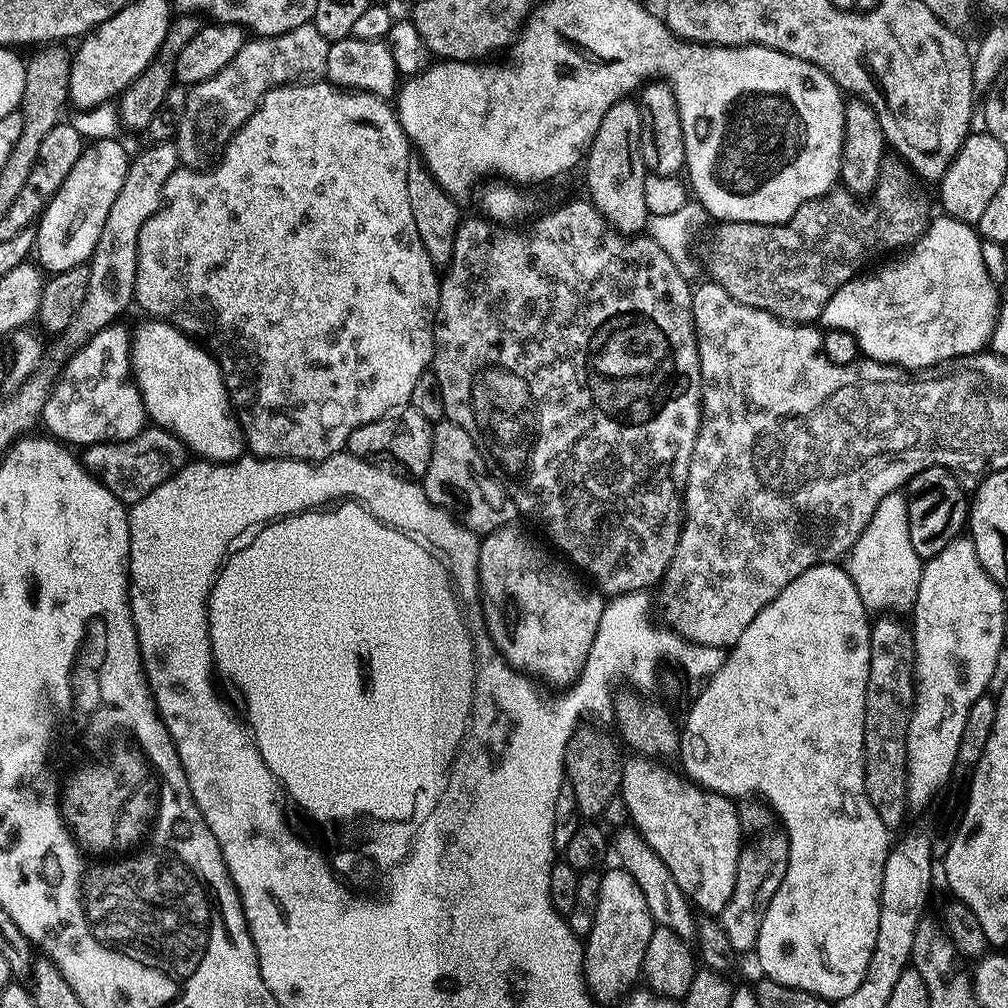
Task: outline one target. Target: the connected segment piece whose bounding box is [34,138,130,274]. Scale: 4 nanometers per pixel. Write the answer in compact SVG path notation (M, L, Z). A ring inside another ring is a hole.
M96 138L85 147L84 153L74 162L74 170L66 174L66 182L54 194L38 217L36 224L35 259L45 273L70 270L76 264L82 264L92 259L92 251L98 242L98 234L102 234L102 225L106 223L106 214L110 214L110 206L114 198L118 198L118 190L122 190L122 182L126 182L126 170L130 152L127 152L116 138Z

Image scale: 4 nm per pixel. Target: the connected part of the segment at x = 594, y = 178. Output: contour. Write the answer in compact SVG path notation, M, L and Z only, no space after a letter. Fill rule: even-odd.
M632 98L614 102L614 106L606 110L602 122L598 122L598 134L594 134L586 149L586 163L583 165L584 176L588 179L587 199L604 215L607 224L626 236L643 233L648 226L646 198L642 198L646 169L640 153L641 130L639 103Z

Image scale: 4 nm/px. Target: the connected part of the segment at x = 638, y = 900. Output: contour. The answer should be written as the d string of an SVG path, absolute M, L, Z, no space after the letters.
M613 866L608 873L605 871L600 877L594 926L588 932L584 944L584 977L597 1001L616 1000L633 987L631 984L636 979L641 979L646 946L650 946L653 927L646 894L638 882L625 868L619 866Z

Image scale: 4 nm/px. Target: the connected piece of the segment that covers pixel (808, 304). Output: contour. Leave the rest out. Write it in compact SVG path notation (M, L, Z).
M885 163L880 169L880 180L870 196L872 201L865 208L847 188L837 186L825 196L798 206L798 210L784 224L755 224L737 220L717 223L717 228L709 234L704 244L704 264L712 275L709 277L722 286L730 298L768 312L779 320L787 320L790 324L819 321L826 302L830 302L836 291L863 269L860 267L871 256L884 251L895 253L907 249L924 235L929 226L927 194L919 188L921 185L917 177L903 163L897 163Z

